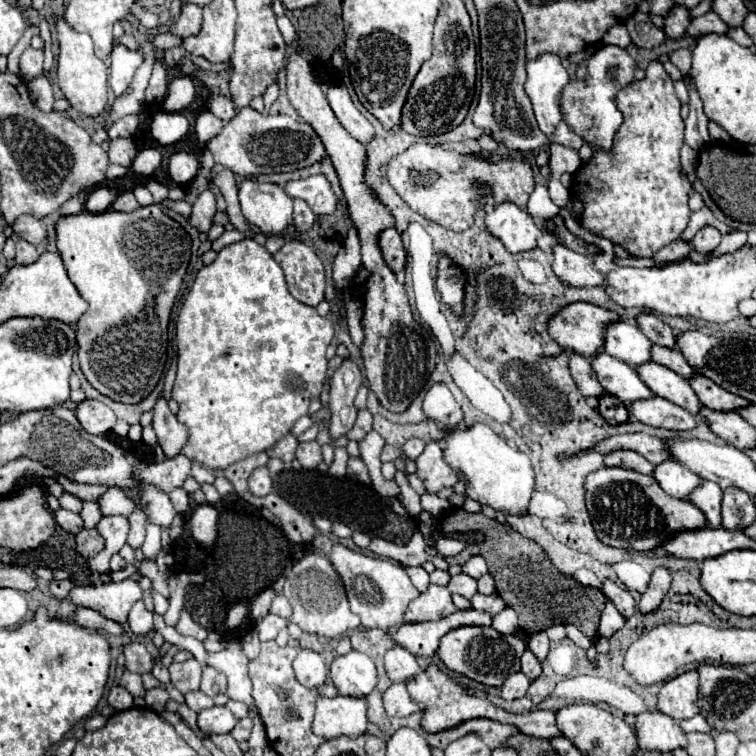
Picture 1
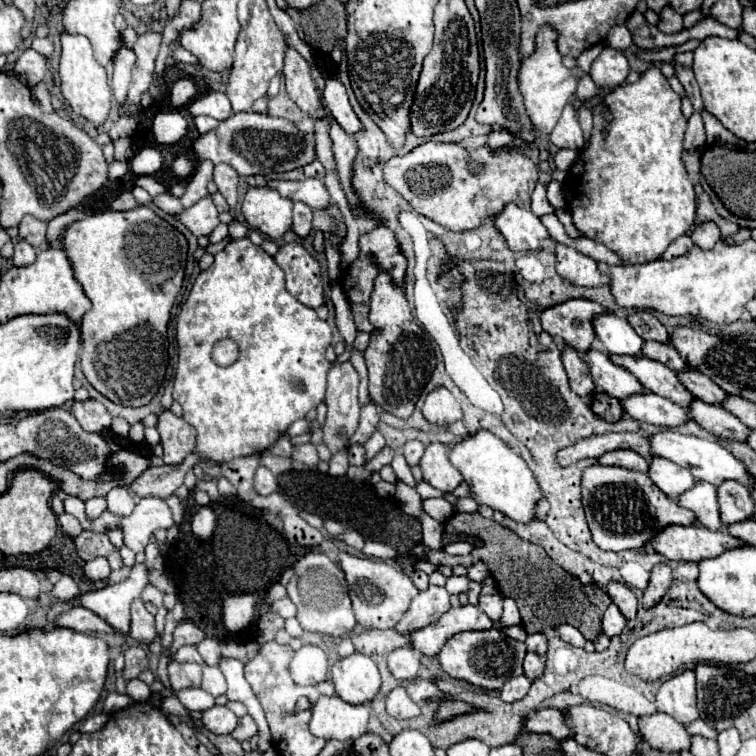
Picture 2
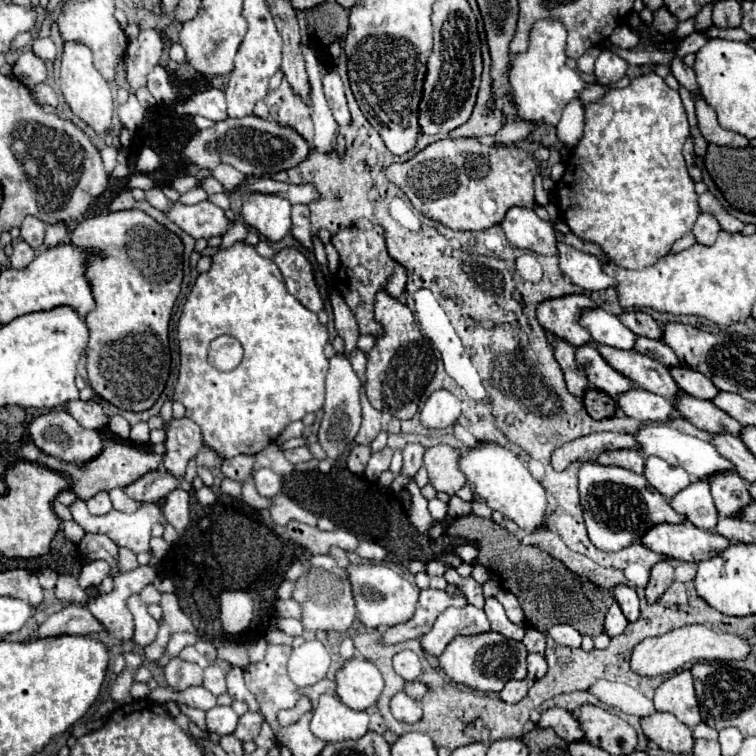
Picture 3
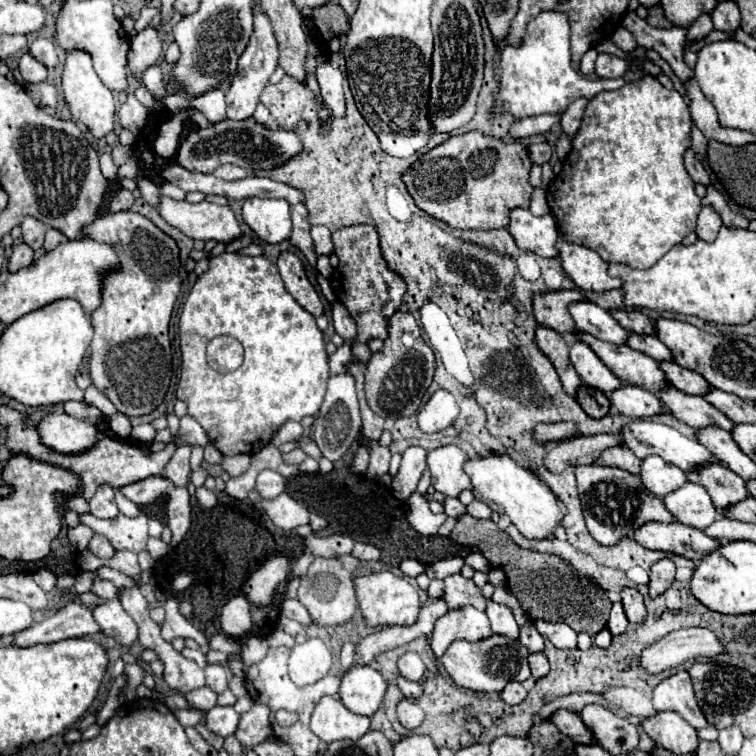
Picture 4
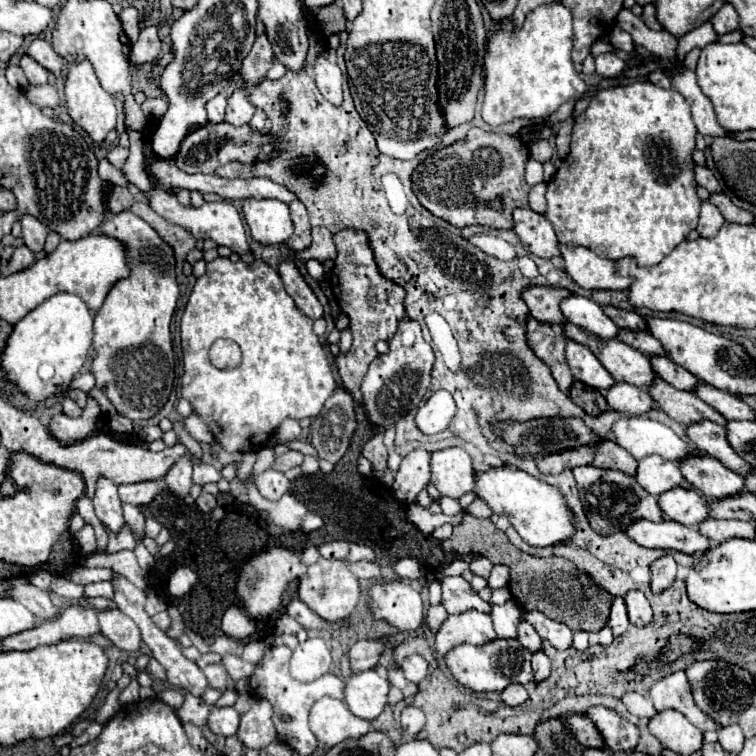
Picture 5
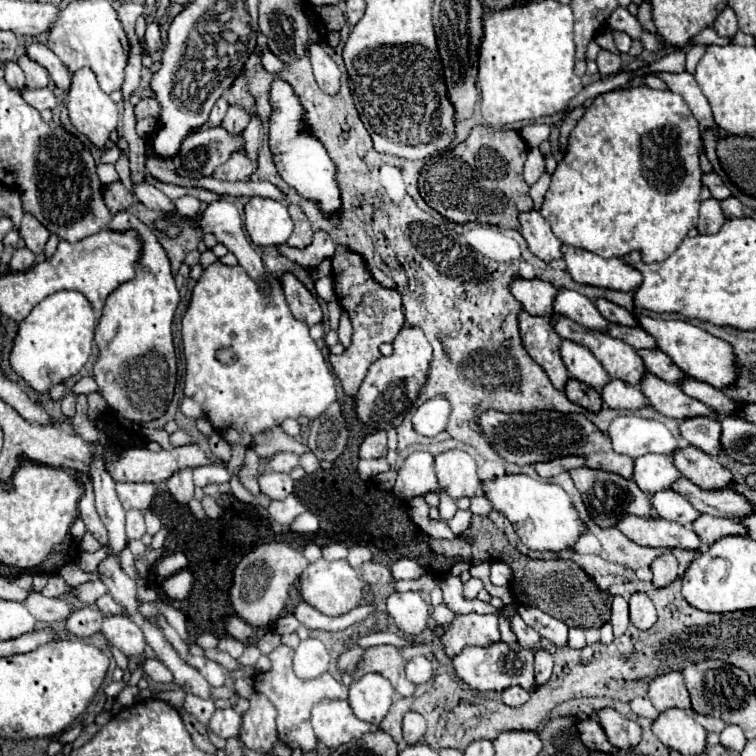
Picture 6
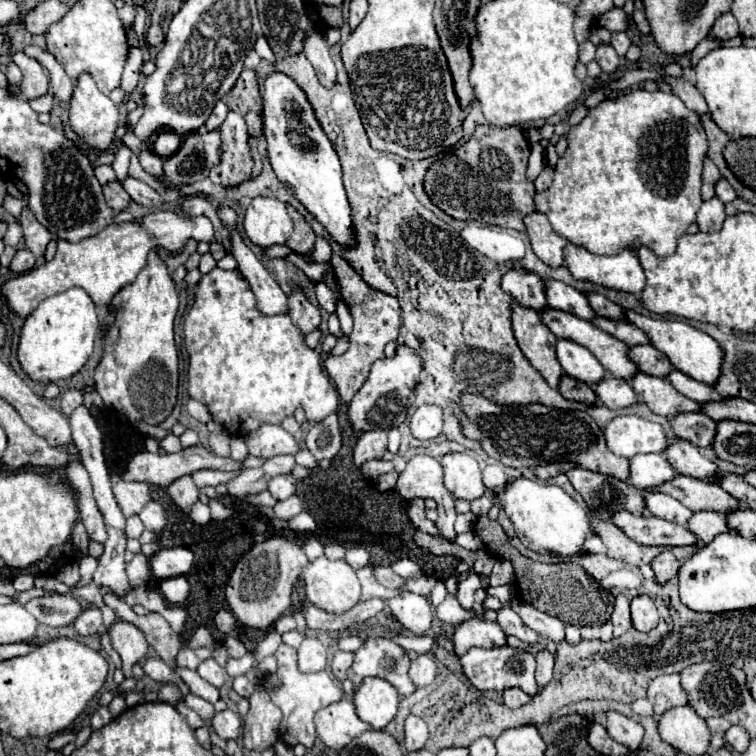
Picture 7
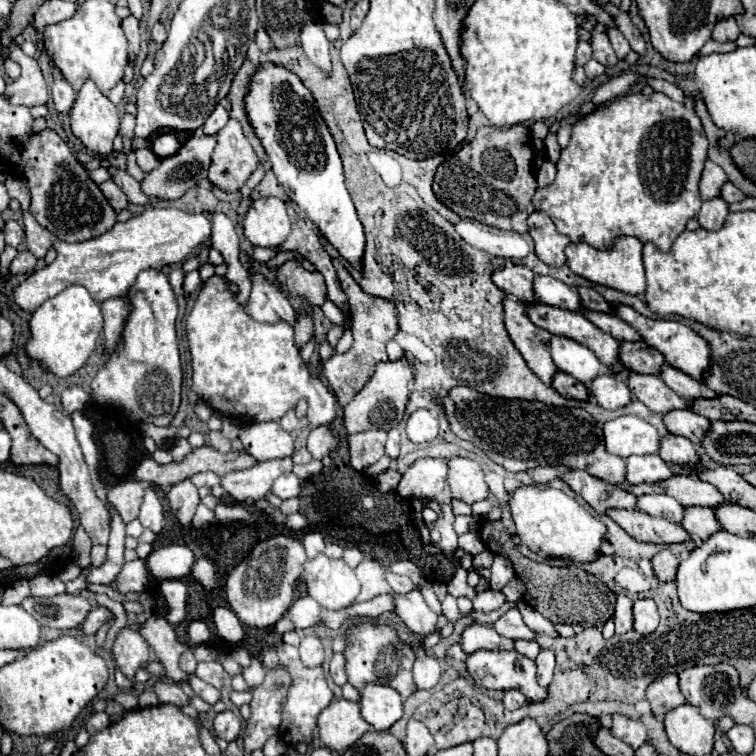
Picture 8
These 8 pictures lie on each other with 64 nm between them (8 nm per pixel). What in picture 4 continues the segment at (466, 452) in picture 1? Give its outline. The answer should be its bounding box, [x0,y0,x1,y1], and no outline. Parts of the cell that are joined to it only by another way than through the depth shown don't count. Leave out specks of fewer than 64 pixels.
[464,454,564,540]

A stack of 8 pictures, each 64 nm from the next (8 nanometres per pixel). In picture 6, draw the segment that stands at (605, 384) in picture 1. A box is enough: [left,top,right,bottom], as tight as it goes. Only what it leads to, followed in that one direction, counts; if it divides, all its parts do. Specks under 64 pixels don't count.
[560,340,610,388]

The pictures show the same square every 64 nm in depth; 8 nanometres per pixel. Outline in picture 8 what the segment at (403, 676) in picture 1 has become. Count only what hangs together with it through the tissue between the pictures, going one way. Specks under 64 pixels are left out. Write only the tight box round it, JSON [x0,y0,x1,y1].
[414,656,442,690]

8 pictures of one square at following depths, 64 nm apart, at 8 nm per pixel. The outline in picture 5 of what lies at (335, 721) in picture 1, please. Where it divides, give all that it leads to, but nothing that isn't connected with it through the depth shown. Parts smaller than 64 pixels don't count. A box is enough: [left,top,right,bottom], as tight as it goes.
[310,696,372,748]

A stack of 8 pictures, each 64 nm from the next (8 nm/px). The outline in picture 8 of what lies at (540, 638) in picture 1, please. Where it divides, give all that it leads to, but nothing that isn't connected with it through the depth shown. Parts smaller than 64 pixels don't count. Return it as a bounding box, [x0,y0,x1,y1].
[494,608,534,640]

